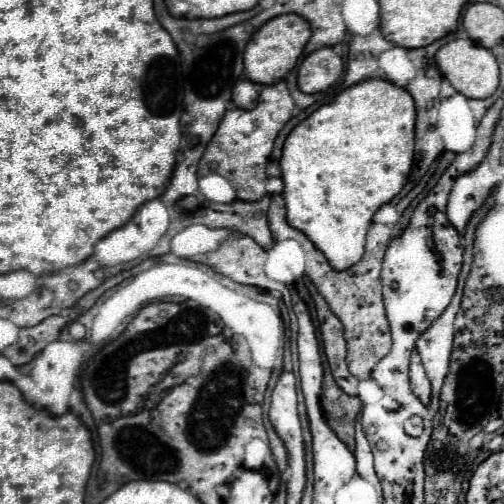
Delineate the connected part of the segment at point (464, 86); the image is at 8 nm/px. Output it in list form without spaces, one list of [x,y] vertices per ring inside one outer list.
[[[455,39],[451,43],[445,43],[437,55],[435,55],[437,67],[443,73],[443,77],[449,79],[449,83],[461,91],[465,97],[471,99],[487,99],[495,93],[499,85],[499,65],[493,57],[493,53],[481,45],[475,45],[471,39]]]

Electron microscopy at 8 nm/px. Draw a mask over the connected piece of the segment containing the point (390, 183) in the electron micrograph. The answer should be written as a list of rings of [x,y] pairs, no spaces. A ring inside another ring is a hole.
[[[367,79],[345,89],[331,103],[321,105],[301,121],[285,139],[279,167],[289,223],[293,223],[297,231],[305,231],[305,235],[317,243],[317,249],[329,259],[329,265],[335,271],[353,267],[363,255],[365,235],[371,227],[373,213],[403,189],[411,173],[413,153],[415,103],[403,87],[385,79]]]

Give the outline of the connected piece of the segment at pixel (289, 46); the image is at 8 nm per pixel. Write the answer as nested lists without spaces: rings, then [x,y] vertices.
[[[279,15],[265,23],[247,43],[245,53],[243,53],[243,63],[245,63],[245,75],[253,83],[261,85],[273,85],[281,81],[299,61],[305,43],[309,41],[311,29],[305,19],[299,15]]]

